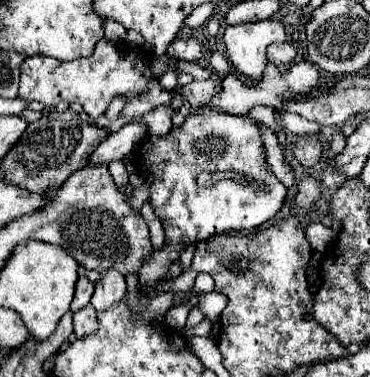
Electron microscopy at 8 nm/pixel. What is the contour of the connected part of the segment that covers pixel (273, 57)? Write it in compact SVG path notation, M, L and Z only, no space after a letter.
M284 41L284 43L272 43L268 47L268 61L274 63L274 65L280 65L280 63L292 63L296 57L296 47L290 43L290 41Z

